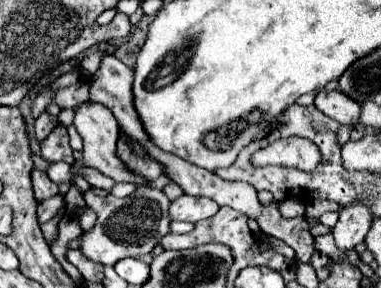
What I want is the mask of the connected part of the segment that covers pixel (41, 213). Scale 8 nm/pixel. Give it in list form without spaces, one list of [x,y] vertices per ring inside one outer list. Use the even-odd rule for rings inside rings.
[[[54,195],[54,197],[48,197],[48,199],[40,201],[38,203],[38,221],[40,223],[50,221],[64,205],[66,205],[66,201],[64,201],[62,195]]]

